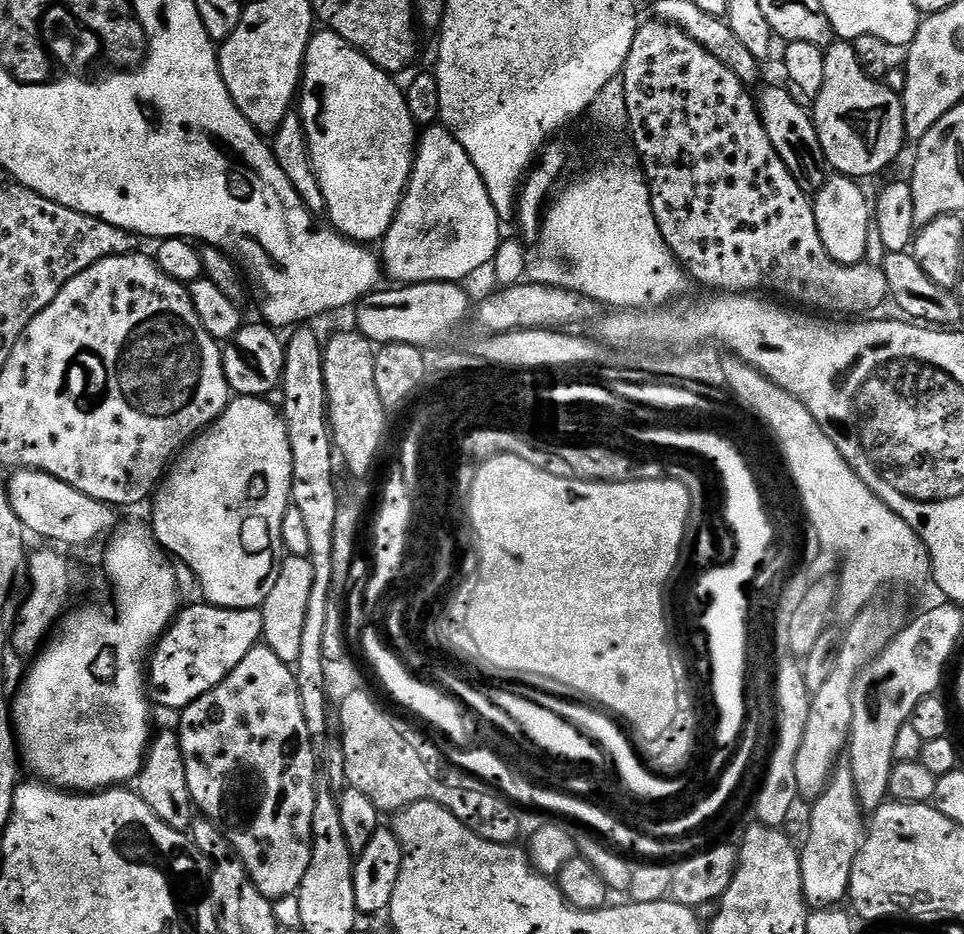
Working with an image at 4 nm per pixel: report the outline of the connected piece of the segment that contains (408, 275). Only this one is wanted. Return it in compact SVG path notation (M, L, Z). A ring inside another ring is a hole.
M443 126L428 128L419 133L416 162L408 179L408 190L400 201L390 230L384 235L382 268L397 285L425 284L426 282L462 282L472 270L493 262L500 251L502 221L486 194L486 182L478 174L478 166L470 162L470 154L462 150L462 142Z

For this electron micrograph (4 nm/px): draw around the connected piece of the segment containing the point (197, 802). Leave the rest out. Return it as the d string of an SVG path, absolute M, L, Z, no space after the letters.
M257 646L250 650L250 654L246 654L246 658L242 658L242 662L238 662L238 666L234 666L234 670L217 688L202 694L202 698L198 698L189 708L183 709L179 716L178 735L182 758L186 766L186 786L192 795L195 811L202 814L203 819L216 825L221 834L228 839L233 853L240 857L240 862L244 865L244 871L248 873L254 886L267 900L275 902L295 897L300 890L303 878L306 877L307 867L310 866L311 823L314 817L315 784L318 777L318 771L316 771L318 755L312 749L310 731L307 729L306 718L303 716L303 704L302 698L299 696L296 672L286 662L282 662L282 658L278 658L278 654L274 654L274 650L270 650L267 646Z

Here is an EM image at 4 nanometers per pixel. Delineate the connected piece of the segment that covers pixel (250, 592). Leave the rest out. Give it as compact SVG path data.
M237 395L216 423L208 425L177 455L151 501L150 527L156 541L196 575L201 597L219 608L260 608L274 590L275 575L285 555L282 522L292 499L292 455L284 418L268 402L259 396Z

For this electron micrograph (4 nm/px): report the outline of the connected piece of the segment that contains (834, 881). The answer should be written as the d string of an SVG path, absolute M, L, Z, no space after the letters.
M840 766L833 771L824 793L815 797L813 804L816 805L808 820L808 841L804 848L802 844L799 849L804 901L812 910L835 908L845 903L850 874L866 835L866 820L856 797L854 778L851 777L848 766Z

